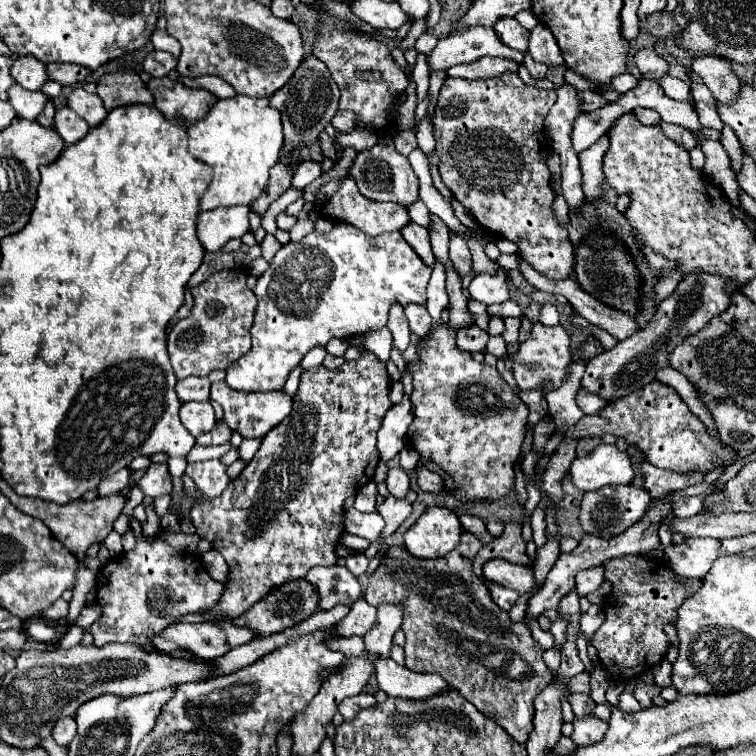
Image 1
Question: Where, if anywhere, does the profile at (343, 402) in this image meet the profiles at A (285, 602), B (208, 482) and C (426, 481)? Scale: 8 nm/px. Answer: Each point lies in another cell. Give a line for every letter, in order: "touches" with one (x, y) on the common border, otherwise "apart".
A: touches (250, 606)
B: touches (217, 495)
C: apart

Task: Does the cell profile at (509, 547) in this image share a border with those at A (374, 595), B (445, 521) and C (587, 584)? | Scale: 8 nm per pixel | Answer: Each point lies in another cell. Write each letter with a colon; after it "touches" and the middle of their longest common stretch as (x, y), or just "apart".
A: touches (472, 562)
B: apart
C: apart

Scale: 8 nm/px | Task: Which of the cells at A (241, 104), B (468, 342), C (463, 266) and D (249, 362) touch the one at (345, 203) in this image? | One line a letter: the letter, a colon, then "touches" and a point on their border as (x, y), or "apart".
A: apart
B: apart
C: apart
D: touches (365, 231)

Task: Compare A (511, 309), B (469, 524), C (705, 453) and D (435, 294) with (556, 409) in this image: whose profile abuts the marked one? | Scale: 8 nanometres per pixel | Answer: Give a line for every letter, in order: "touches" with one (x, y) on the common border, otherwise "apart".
A: apart
B: apart
C: touches (574, 424)
D: apart

